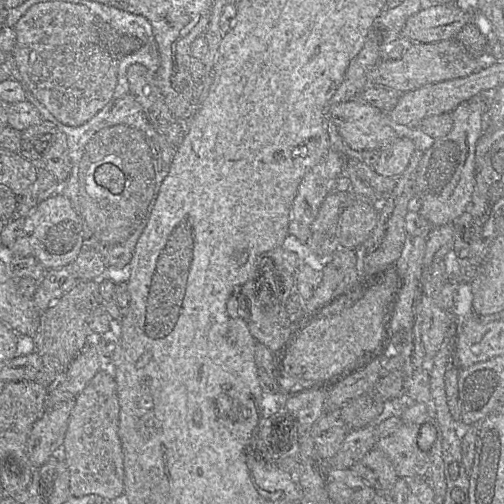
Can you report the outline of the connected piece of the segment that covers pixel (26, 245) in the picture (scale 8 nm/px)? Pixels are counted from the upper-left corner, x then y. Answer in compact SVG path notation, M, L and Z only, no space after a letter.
M61 193L39 202L26 216L21 235L6 247L7 255L33 256L46 269L57 269L71 264L80 253L84 242L82 220L69 198Z

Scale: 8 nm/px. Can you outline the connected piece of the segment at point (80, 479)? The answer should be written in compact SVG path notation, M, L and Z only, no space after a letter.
M99 371L76 397L68 430L60 451L70 474L71 496L95 494L119 501L124 493L124 458L118 435L120 404L117 384L110 371Z

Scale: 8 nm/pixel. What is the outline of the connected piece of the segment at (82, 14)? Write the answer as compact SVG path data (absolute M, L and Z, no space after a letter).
M50 1L32 5L13 27L16 43L12 51L17 67L32 94L63 124L80 126L111 100L117 85L119 60L102 46L99 18L88 7Z

